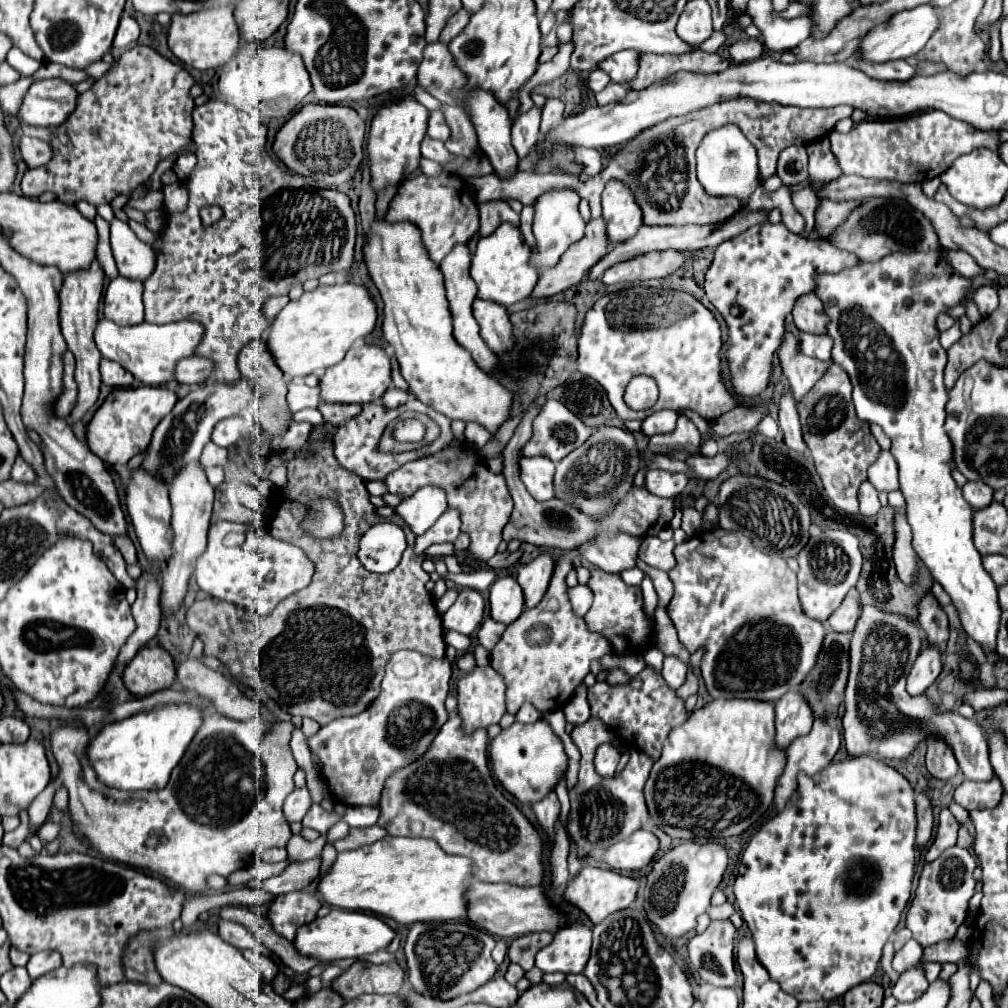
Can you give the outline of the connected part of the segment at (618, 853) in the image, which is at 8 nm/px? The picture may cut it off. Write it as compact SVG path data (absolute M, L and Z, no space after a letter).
M638 830L630 838L610 846L604 852L604 860L612 870L642 870L656 858L658 850L658 836L648 830Z

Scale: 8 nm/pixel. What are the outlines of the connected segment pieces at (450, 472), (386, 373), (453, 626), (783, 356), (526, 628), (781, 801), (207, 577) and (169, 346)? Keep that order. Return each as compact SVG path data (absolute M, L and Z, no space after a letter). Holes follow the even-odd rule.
M452 438L452 444L446 446L446 450L440 450L438 454L418 458L414 462L408 462L406 466L400 466L390 476L386 476L384 484L390 494L400 494L400 496L410 496L422 486L442 488L448 498L448 506L460 512L460 520L462 520L460 530L470 536L470 546L466 550L466 556L472 560L486 562L496 554L496 548L502 542L502 528L508 524L514 502L506 486L506 476L492 472L484 464L484 460L476 454L468 458L460 458L462 450L464 450L464 442Z
M378 346L350 348L344 360L326 370L320 378L320 400L328 404L368 404L380 402L382 394L390 386L390 360Z
M462 588L458 592L456 602L450 606L450 610L442 616L444 628L462 632L462 634L474 634L484 620L484 598L480 592L472 588Z
M784 334L784 342L778 350L778 358L780 358L780 366L786 378L790 380L790 388L796 402L800 402L810 392L816 380L830 366L830 362L802 356L802 352L798 352L798 344L792 334Z
M566 556L554 564L554 574L542 602L532 612L524 612L516 622L508 624L500 642L490 652L490 664L506 684L506 708L510 714L516 714L524 702L530 702L542 714L564 710L574 690L590 672L590 662L610 654L610 642L590 632L584 618L572 610L566 584L570 570L572 562Z
M816 720L812 730L806 736L796 738L788 746L788 750L786 750L786 768L784 768L782 776L778 778L778 784L776 784L776 790L774 790L774 806L776 806L776 810L782 810L782 806L786 806L786 802L794 794L794 790L796 790L796 776L800 772L804 772L804 774L818 774L818 770L824 770L832 762L832 758L838 752L838 748L840 748L840 730L838 730L838 726L834 722Z
M224 520L210 526L210 530L208 530L208 548L204 550L202 556L198 556L194 560L194 578L196 578L196 584L200 586L200 590L204 590L206 594L210 594L218 600L226 600L226 602L232 602L238 608L250 610L252 614L258 614L258 616L270 614L278 606L278 602L282 602L290 594L306 588L310 584L312 574L314 574L314 564L308 560L304 550L300 550L298 546L286 544L284 540L276 540L274 536L270 536L268 532L262 532L262 530L252 532L252 528L248 524L224 522ZM230 532L246 534L244 542L240 546L228 546L226 536Z
M100 318L94 332L94 342L100 354L108 360L118 362L130 374L134 374L138 382L148 386L164 386L166 382L170 382L174 364L180 358L192 356L200 338L202 338L202 324L190 320L170 322L170 324L142 322L136 326L120 326L108 318Z

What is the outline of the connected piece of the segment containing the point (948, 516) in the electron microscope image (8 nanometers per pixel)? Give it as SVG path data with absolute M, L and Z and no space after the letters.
M944 248L930 250L930 254L888 254L874 264L858 262L856 266L840 270L838 274L816 274L814 280L814 294L822 300L822 304L826 306L826 316L830 318L830 322L826 324L826 332L834 338L832 360L842 366L852 380L852 400L856 406L856 414L864 422L878 424L892 440L890 452L896 458L900 470L900 490L906 498L906 516L914 538L912 548L918 558L928 566L934 580L938 580L950 594L966 634L980 644L990 660L994 660L1002 608L998 606L998 588L990 574L982 568L980 554L972 540L974 510L964 500L962 488L958 488L952 478L952 442L944 432L944 406L948 402L948 392L942 382L942 372L946 366L946 350L938 342L940 332L936 328L936 320L940 314L948 314L950 308L964 304L970 298L974 290L972 280L964 278L948 262Z

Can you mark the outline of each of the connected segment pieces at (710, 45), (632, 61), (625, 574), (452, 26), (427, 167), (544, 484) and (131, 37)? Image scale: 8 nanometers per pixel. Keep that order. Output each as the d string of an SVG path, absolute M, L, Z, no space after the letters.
M714 32L714 34L712 34L708 40L704 40L698 48L704 50L704 52L716 52L716 50L724 44L724 40L726 40L724 32Z
M622 50L616 52L614 56L606 58L600 68L610 76L612 82L616 84L628 84L630 78L634 78L634 74L638 74L638 54L636 50Z
M634 566L634 568L622 570L620 576L622 576L622 580L624 580L626 584L630 584L630 586L640 586L640 582L642 582L642 578L644 578L644 572Z
M462 8L462 10L453 17L451 22L446 23L442 34L440 34L440 42L442 42L442 44L448 44L454 36L458 36L458 34L464 30L464 26L468 24L468 20L470 20L470 18L468 18L468 12Z
M422 158L422 162L420 162L420 168L422 168L422 172L424 172L426 176L432 176L432 178L446 174L446 170L442 170L442 166L440 166L440 164L436 164L436 162L430 162L430 160L426 160L426 158Z
M534 456L534 458L520 458L518 464L520 464L520 480L528 488L528 492L536 500L550 500L554 462L550 462L550 458Z
M124 14L120 18L120 26L118 26L118 32L116 32L116 38L114 38L114 48L118 48L118 50L132 48L136 44L138 36L140 36L138 22L132 16Z

